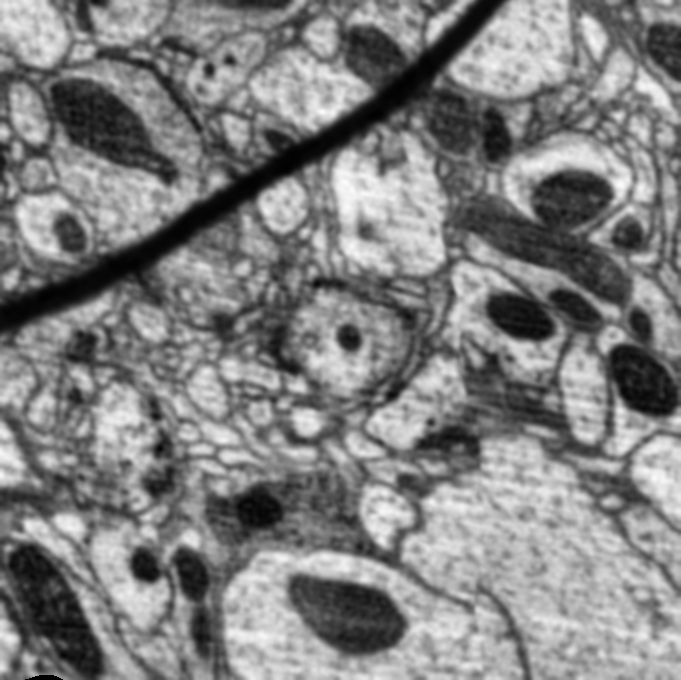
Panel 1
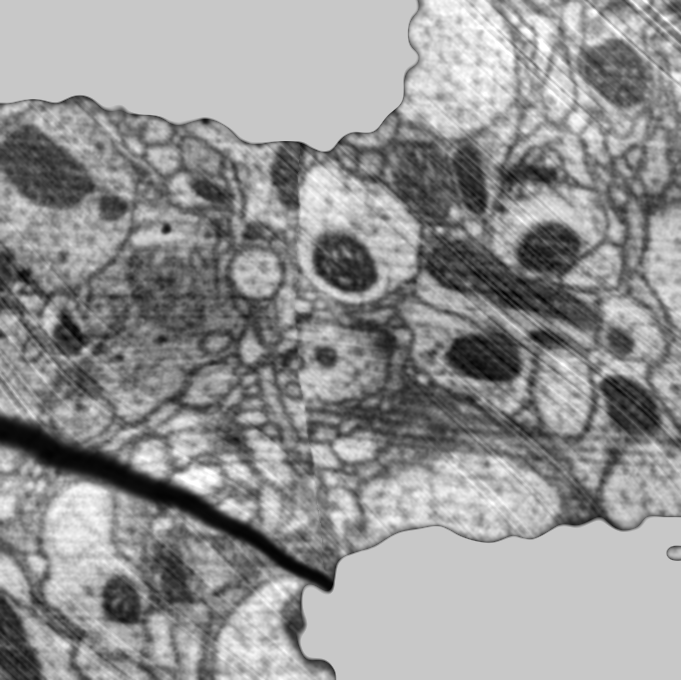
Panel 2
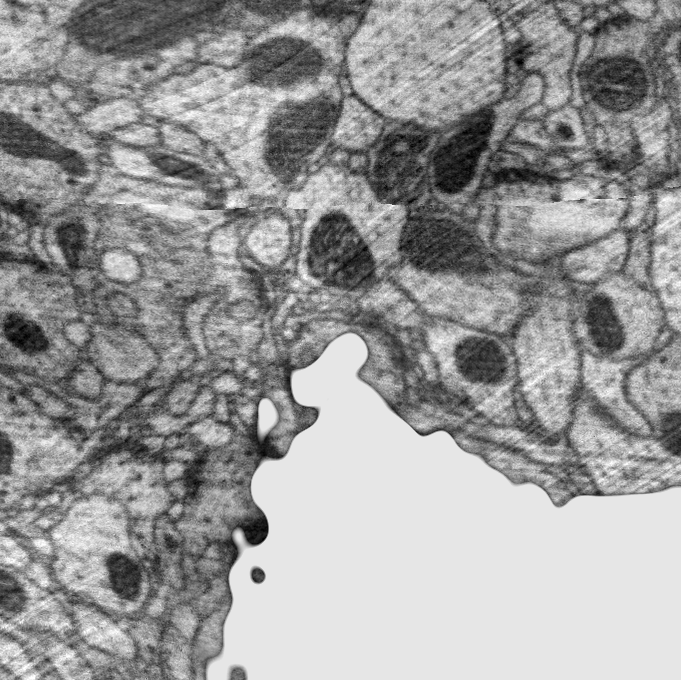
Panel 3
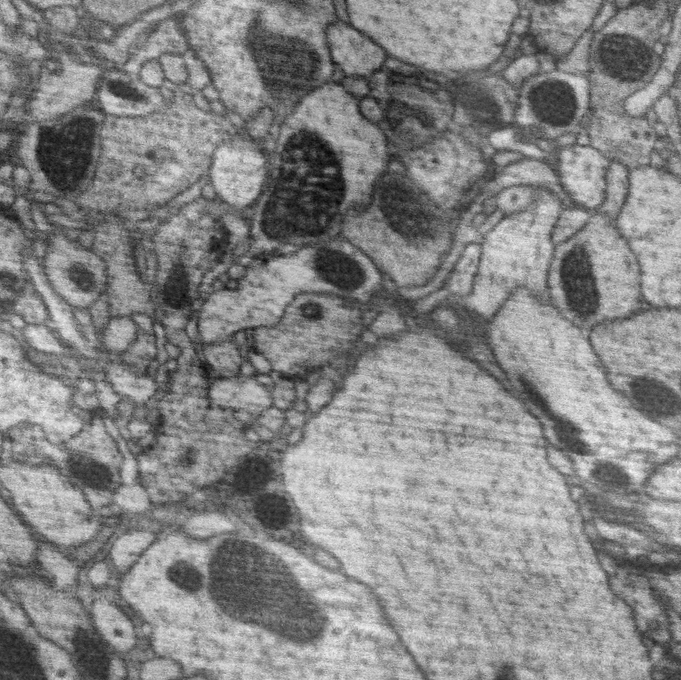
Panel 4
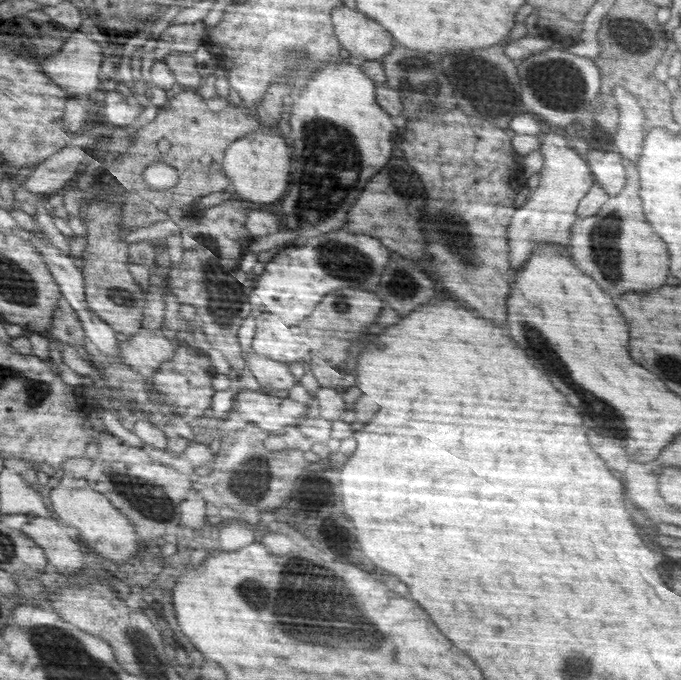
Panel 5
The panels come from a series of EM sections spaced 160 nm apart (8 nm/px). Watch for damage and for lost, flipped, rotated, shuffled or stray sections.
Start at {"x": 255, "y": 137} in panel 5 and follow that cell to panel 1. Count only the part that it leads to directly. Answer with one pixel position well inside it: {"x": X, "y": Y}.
{"x": 283, "y": 203}

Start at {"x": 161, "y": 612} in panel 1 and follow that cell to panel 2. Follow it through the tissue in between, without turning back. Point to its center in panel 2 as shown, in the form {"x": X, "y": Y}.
{"x": 88, "y": 584}

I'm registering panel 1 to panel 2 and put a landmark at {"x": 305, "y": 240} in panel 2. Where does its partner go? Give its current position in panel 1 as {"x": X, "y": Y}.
{"x": 328, "y": 197}

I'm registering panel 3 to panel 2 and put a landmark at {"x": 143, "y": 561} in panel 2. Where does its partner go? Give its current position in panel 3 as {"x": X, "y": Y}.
{"x": 146, "y": 563}

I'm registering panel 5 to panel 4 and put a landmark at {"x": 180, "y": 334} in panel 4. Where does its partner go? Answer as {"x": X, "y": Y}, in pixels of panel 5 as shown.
{"x": 235, "y": 362}

